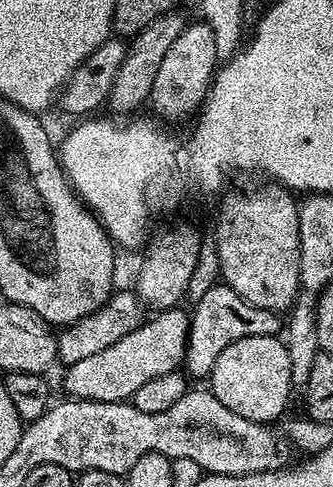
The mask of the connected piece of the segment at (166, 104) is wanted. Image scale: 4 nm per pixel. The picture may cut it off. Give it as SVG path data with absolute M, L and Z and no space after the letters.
M202 20L192 21L181 32L181 36L173 40L169 52L165 52L161 59L161 68L153 79L149 106L160 114L160 119L183 118L191 113L194 115L203 105L203 99L207 96L207 89L211 86L220 62L217 40L213 40L211 29Z

